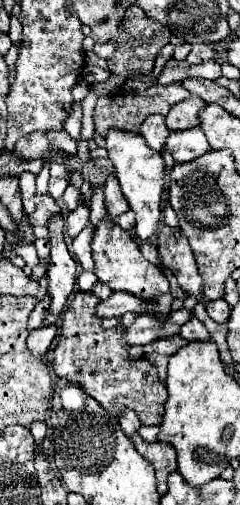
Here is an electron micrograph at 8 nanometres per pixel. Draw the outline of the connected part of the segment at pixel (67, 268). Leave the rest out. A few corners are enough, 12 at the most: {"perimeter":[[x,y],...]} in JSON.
{"perimeter":[[62,216],[50,218],[50,306],[54,324],[76,282],[76,262],[64,242]]}

